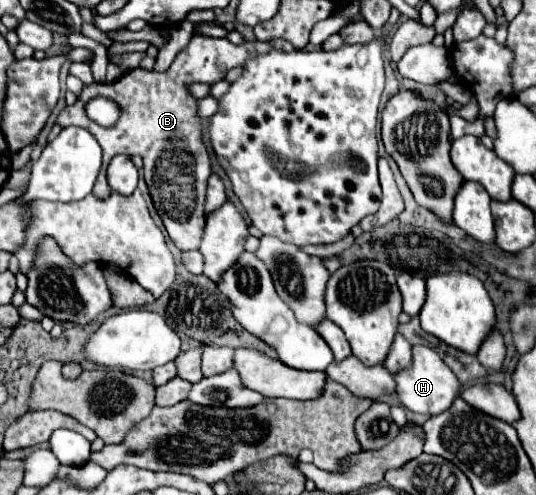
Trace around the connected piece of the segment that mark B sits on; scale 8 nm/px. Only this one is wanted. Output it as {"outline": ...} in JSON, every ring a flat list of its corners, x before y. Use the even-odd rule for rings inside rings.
{"outline":[[194,34,192,42,188,44,188,48,184,48,176,60,172,62,172,66,166,72,156,72,156,70,146,70,146,68,132,68,128,72,122,74,120,80,112,82,112,84,100,84,100,82,92,82,88,86,82,88,82,94,78,96,78,100,72,106,66,106,60,114,56,124,60,126,80,126,86,128,102,146,104,152,104,160,102,160,102,168,98,174,98,180,94,184,92,194,96,198,106,198,110,196,111,189,106,182,106,166,108,162,114,158,114,154,140,154,144,160,144,176,146,176,146,184,152,196,152,202,166,226,168,236,172,238,172,242,176,244,178,250,198,250,200,240,202,240,202,232,204,232,204,202,206,202,206,184,208,178,212,174,212,164,210,164,210,156,206,150,206,144,202,142,202,118,196,116,198,112,198,98,194,98,190,94,190,84,192,82,220,82,224,78,224,74,228,70,232,70,234,66,242,66,246,60,256,58,260,54,266,54,270,50,284,50,290,52,294,50,294,46,290,42,282,38,277,38,268,42,245,41,242,45,232,44,228,38,210,38,204,34],[94,96,108,96,112,100,116,100,122,106,122,116,118,120,116,126,112,128,102,128,96,122,88,120,86,112,84,112,84,104,94,98]]}

